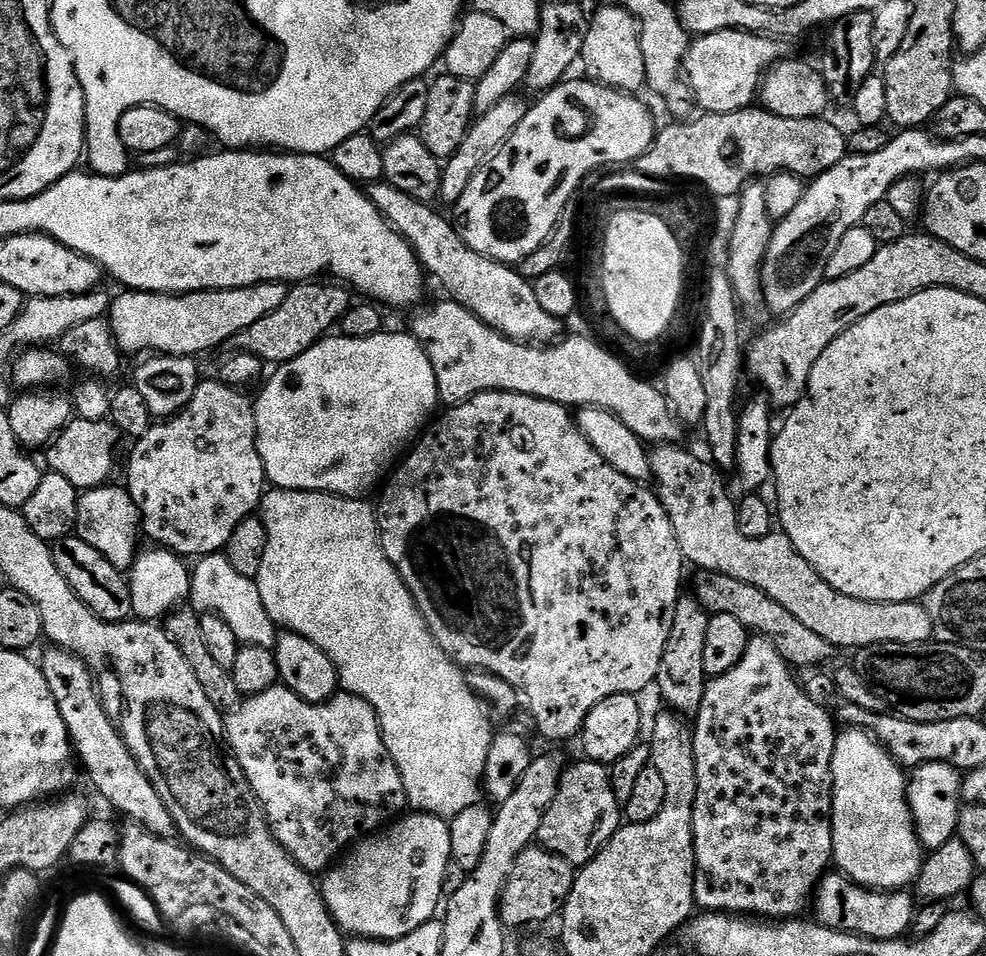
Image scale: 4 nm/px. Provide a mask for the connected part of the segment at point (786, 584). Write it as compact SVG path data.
M679 443L658 444L651 449L649 460L652 467L651 479L656 480L654 491L656 497L662 502L666 514L670 518L670 526L674 526L674 538L678 538L678 546L682 550L685 561L689 565L693 564L693 569L702 572L721 572L730 578L738 578L738 582L750 582L762 590L762 594L770 594L774 602L779 602L794 614L794 618L800 619L809 629L814 630L814 634L819 634L821 638L826 638L838 650L852 648L859 650L869 648L875 644L926 644L933 639L932 623L930 614L926 614L923 603L915 600L898 602L897 604L879 604L878 602L866 602L858 598L850 598L834 586L830 586L794 550L790 538L782 530L773 530L769 536L761 540L746 538L742 530L738 530L738 514L736 513L737 501L728 497L728 492L724 489L724 480L721 469L715 464L704 460L700 456L695 456L692 452L687 452L684 448L679 448Z

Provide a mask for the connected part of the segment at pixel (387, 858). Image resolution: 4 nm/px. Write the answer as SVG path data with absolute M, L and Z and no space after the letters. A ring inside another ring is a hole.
M416 812L363 837L322 876L324 901L336 925L356 938L397 940L433 919L444 896L442 878L452 860L448 825L441 816Z

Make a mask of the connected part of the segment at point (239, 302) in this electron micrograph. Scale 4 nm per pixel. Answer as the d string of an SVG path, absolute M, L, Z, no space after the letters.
M273 282L270 284L255 284L249 288L222 288L211 292L185 292L183 294L169 294L167 292L133 292L131 290L121 291L121 296L111 301L110 304L110 323L113 338L116 341L116 347L121 353L140 352L136 354L152 353L163 354L165 356L191 356L199 357L199 352L208 352L211 348L216 348L219 344L227 345L234 339L239 332L246 330L250 326L254 326L254 322L258 322L258 318L266 318L266 314L270 314L270 310L278 310L278 306L282 306L282 302L287 298L289 289L283 283Z

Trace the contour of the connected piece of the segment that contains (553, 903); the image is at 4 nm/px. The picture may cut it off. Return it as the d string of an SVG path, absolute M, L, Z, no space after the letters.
M529 846L518 854L500 895L500 922L505 929L524 928L527 924L540 924L543 920L559 917L572 889L573 865L558 854L539 846Z

